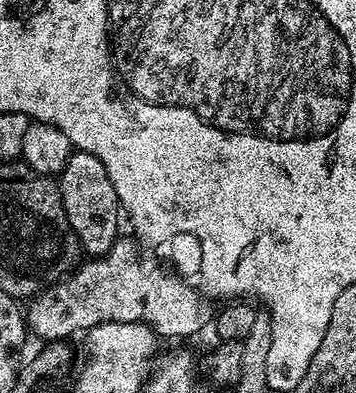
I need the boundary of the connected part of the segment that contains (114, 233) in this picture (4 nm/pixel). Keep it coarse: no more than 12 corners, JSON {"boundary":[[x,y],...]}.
{"boundary":[[74,150],[56,181],[87,255],[120,236],[116,188],[104,164]]}

